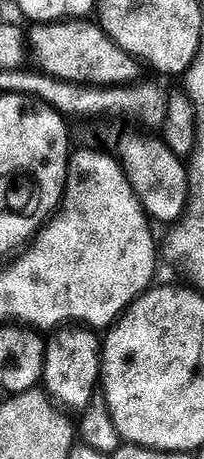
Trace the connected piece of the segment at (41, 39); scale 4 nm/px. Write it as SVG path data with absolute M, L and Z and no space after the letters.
M62 20L34 25L33 31L29 30L27 34L27 46L31 51L32 61L34 58L44 73L50 78L58 78L61 82L80 82L94 88L116 88L136 83L142 77L142 63L110 40L100 25L93 23L92 26L91 23L89 20Z

